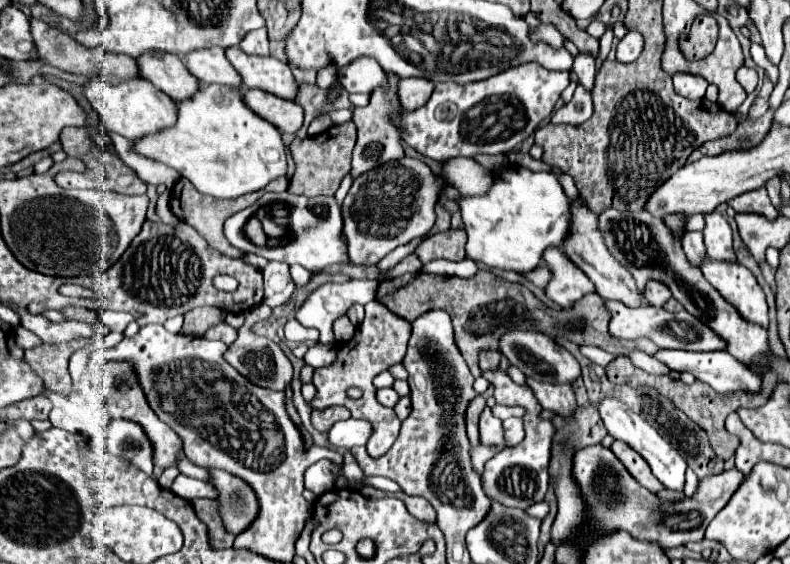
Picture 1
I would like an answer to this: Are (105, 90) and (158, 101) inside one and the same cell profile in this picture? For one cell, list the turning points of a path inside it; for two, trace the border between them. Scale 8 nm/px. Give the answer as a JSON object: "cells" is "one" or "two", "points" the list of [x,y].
{"cells":"one","points":[[124,103]]}

